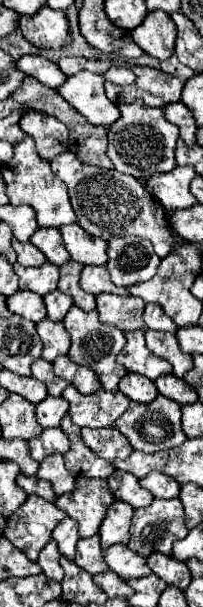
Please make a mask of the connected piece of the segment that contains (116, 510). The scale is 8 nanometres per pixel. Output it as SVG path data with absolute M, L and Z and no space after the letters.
M115 501L99 529L101 537L101 547L109 549L115 543L127 543L129 541L129 527L131 527L131 517L133 517L133 507L127 505L125 501Z

